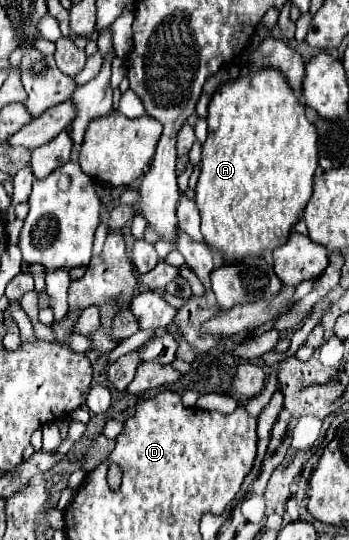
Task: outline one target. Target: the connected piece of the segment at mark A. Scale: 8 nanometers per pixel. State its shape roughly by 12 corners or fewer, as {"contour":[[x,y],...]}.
{"contour":[[274,68],[214,92],[196,186],[226,262],[282,246],[316,128]]}

